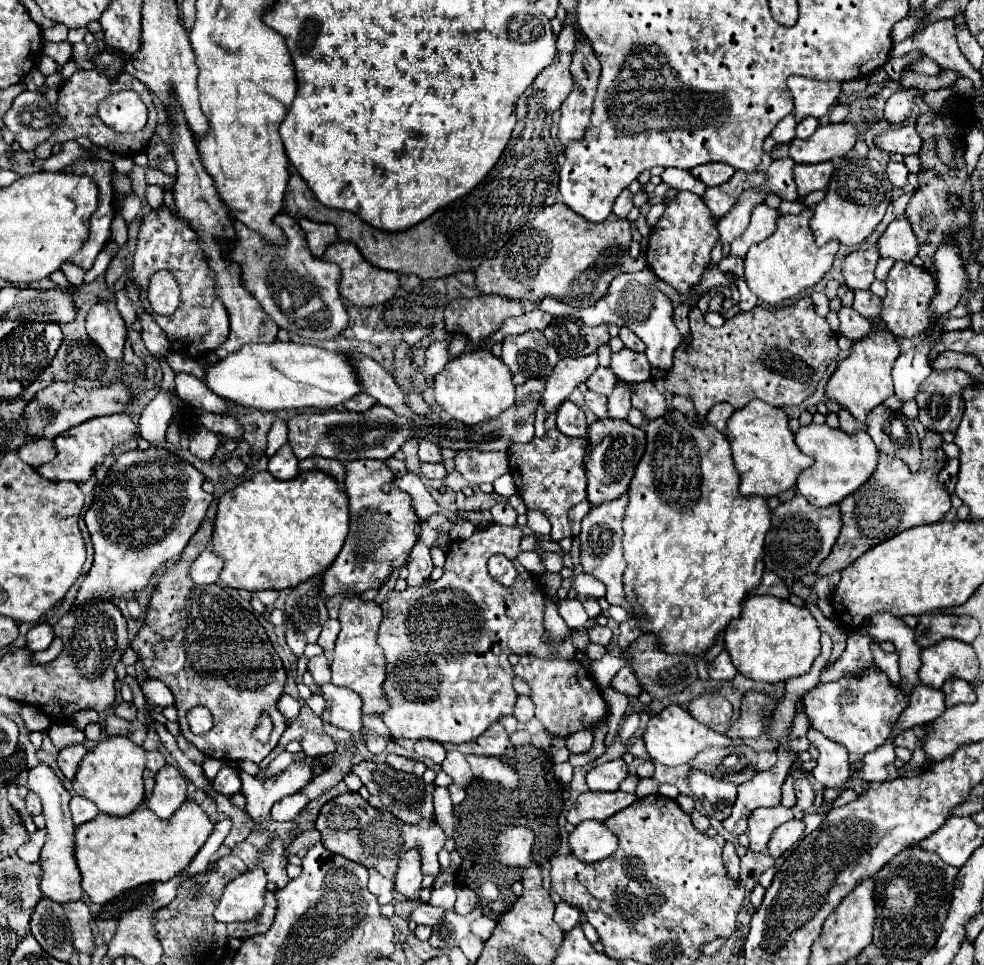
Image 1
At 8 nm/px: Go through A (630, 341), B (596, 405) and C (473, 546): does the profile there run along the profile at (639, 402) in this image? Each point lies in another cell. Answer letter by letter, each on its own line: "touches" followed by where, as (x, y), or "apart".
A: apart
B: apart
C: apart

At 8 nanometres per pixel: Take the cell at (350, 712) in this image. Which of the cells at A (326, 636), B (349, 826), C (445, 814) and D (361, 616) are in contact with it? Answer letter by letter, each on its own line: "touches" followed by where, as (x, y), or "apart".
A: apart
B: apart
C: apart
D: touches (352, 691)

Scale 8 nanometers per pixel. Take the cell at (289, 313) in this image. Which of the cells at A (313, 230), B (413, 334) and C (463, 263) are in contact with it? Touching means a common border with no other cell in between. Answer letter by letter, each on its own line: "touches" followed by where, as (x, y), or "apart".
A: touches (306, 241)
B: apart
C: touches (290, 216)

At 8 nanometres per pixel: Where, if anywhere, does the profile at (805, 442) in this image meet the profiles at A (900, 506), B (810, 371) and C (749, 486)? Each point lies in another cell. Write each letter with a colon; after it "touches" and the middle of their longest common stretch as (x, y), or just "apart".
A: touches (864, 482)
B: apart
C: touches (802, 453)

